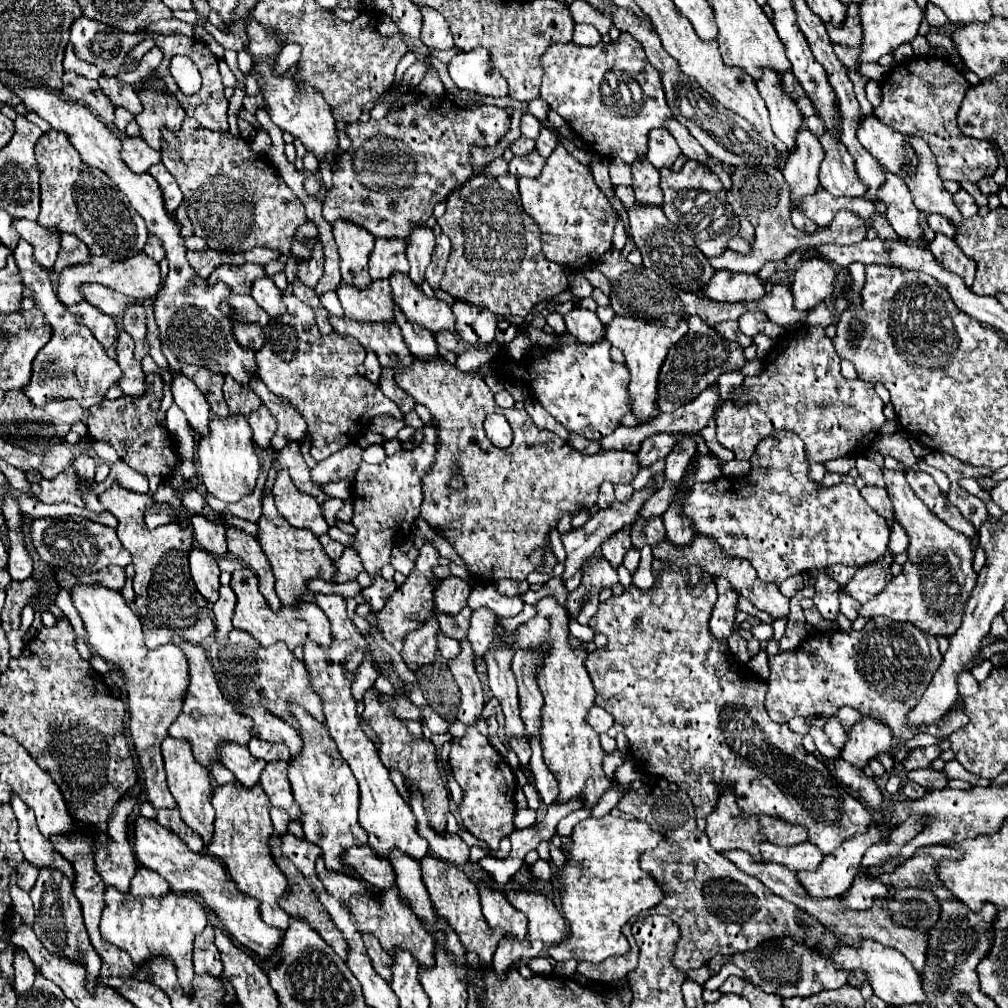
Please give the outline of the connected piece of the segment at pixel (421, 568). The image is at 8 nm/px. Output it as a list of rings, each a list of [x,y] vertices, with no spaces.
[[[424,543],[424,545],[420,547],[420,555],[418,555],[418,559],[416,559],[416,563],[414,563],[412,573],[410,573],[410,575],[406,577],[406,581],[390,595],[390,599],[388,599],[386,605],[384,605],[384,609],[376,613],[376,619],[378,619],[376,627],[380,629],[382,637],[384,637],[388,643],[404,641],[410,631],[414,631],[414,629],[418,629],[420,625],[424,625],[424,623],[430,619],[430,615],[434,613],[434,609],[436,609],[436,605],[434,605],[434,589],[436,589],[438,577],[434,575],[432,569],[438,565],[438,557],[440,557],[438,549],[436,549],[434,545],[430,545],[430,543]]]

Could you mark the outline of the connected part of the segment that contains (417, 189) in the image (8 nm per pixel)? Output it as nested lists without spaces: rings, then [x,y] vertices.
[[[420,97],[404,111],[392,111],[384,119],[370,119],[366,123],[356,121],[346,125],[346,135],[352,145],[346,153],[332,163],[332,187],[324,195],[324,219],[334,223],[336,219],[348,219],[362,223],[374,237],[404,237],[410,235],[410,227],[426,223],[432,217],[434,205],[444,201],[456,183],[466,181],[472,175],[470,145],[494,147],[510,127],[510,115],[504,109],[482,105],[480,109],[462,109],[448,99]]]

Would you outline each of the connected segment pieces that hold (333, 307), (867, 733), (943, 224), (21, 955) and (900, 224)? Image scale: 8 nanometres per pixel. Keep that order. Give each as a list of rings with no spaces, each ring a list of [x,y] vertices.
[[[327,292],[320,297],[320,301],[324,308],[333,315],[344,316],[344,310],[336,292]]]
[[[866,715],[850,729],[850,741],[842,749],[842,759],[864,769],[870,759],[876,759],[880,753],[890,753],[890,745],[890,727],[876,723],[872,715]]]
[[[928,215],[928,227],[934,231],[934,233],[944,233],[948,237],[954,237],[954,227],[950,227],[948,219],[944,219],[942,215]]]
[[[14,951],[14,973],[16,973],[14,991],[18,995],[22,995],[24,991],[28,991],[32,987],[34,977],[36,977],[34,963],[30,961],[30,957],[24,951]]]
[[[886,175],[886,187],[882,187],[882,195],[878,197],[888,205],[886,217],[900,239],[910,239],[910,241],[924,239],[924,231],[918,221],[920,211],[916,209],[908,185],[902,179],[894,179],[894,175]]]

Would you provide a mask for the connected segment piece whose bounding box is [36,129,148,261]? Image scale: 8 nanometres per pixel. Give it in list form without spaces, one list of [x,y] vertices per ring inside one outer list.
[[[50,129],[42,135],[36,147],[36,161],[40,171],[40,225],[78,235],[90,247],[92,255],[106,255],[114,261],[134,257],[142,251],[148,239],[144,219],[132,209],[128,199],[104,171],[82,163],[64,131]]]

